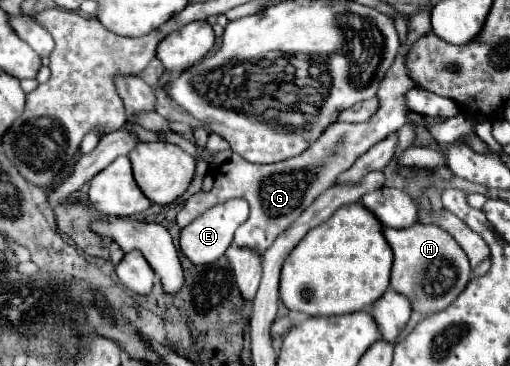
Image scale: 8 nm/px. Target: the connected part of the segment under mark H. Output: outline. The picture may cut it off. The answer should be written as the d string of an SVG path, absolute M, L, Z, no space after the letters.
M413 224L403 230L385 228L385 240L393 250L391 288L409 298L413 312L433 314L445 310L467 286L471 266L461 246L435 224Z

